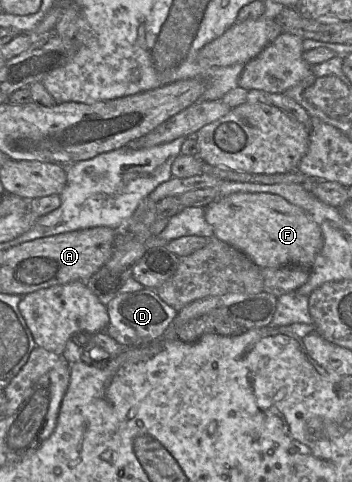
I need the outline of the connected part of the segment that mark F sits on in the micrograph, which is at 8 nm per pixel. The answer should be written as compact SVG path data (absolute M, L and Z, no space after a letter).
M232 193L205 207L214 237L247 255L261 268L299 265L311 269L324 240L313 217L283 197L271 193Z

